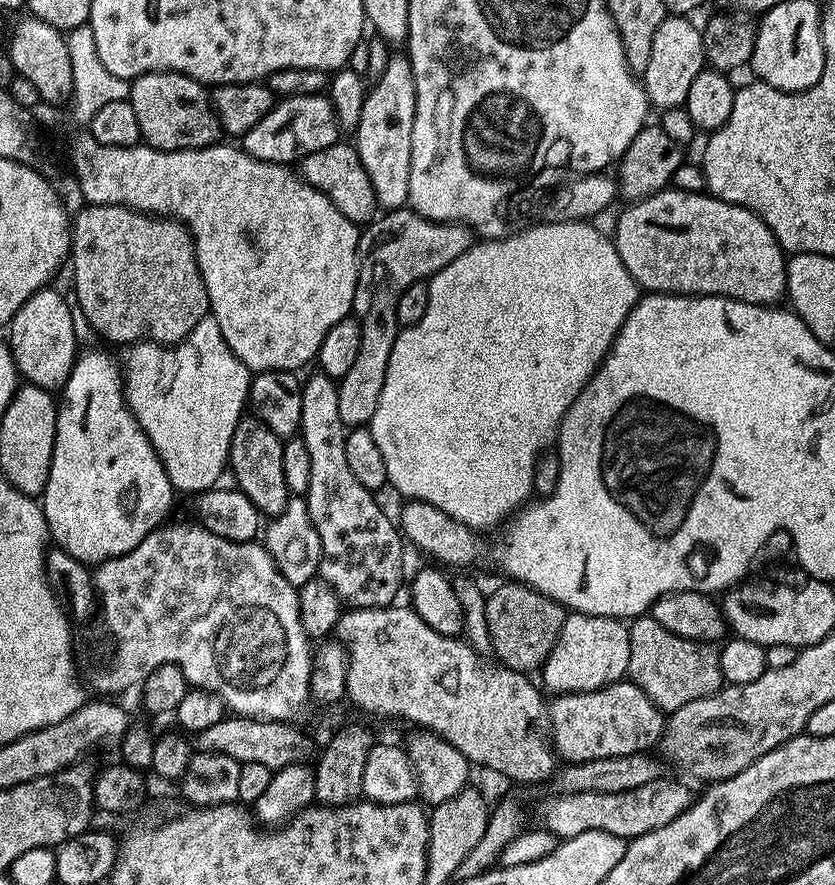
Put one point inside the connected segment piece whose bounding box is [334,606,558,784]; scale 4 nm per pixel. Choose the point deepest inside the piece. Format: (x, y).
(397, 666)

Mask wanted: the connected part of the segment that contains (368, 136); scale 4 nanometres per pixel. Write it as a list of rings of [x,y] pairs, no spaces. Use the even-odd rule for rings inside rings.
[[[389,55],[386,70],[367,89],[361,118],[354,131],[354,143],[362,166],[370,176],[376,203],[381,209],[402,208],[408,204],[410,194],[410,142],[414,139],[414,110],[416,87],[412,64],[407,55]]]

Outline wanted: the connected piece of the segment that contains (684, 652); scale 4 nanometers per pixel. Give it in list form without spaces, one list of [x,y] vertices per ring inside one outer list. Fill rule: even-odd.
[[[651,614],[635,617],[631,621],[628,637],[630,638],[630,662],[628,663],[627,679],[637,684],[646,694],[646,698],[650,698],[650,702],[654,702],[654,706],[658,706],[665,714],[686,706],[686,702],[694,702],[698,698],[706,698],[720,691],[725,683],[720,669],[719,651],[711,643],[670,634],[666,626],[658,626],[658,622]]]

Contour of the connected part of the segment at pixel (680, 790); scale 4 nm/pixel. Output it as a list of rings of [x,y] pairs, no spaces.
[[[661,778],[638,786],[638,790],[626,790],[622,794],[598,794],[597,792],[566,792],[553,795],[553,800],[544,804],[543,827],[558,838],[586,834],[586,830],[602,830],[606,834],[618,834],[635,838],[674,822],[692,805],[694,792],[684,784]]]

